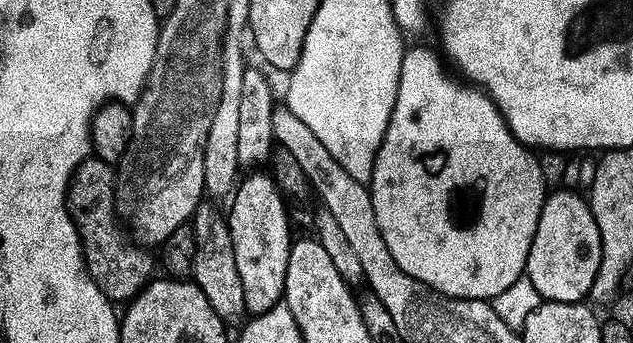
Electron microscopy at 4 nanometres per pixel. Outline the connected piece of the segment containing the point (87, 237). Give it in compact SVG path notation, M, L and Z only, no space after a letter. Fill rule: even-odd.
M94 155L84 159L71 176L71 186L67 189L67 209L79 232L79 246L83 248L83 262L87 264L89 276L112 303L130 303L152 280L154 273L151 272L157 269L157 261L147 254L150 252L142 244L129 240L121 224L115 207L115 174L112 162L102 161Z

